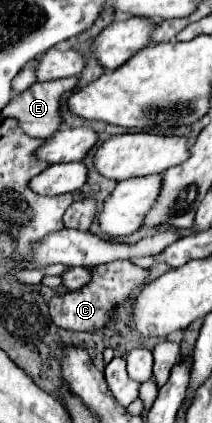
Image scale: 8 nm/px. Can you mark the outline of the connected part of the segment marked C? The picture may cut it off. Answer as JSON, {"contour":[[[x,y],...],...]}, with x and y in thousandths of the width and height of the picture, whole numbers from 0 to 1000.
{"contour":[[[524,619],[476,624],[429,638],[429,662],[401,671],[401,681],[316,690],[316,695],[259,695],[231,709],[231,742],[250,761],[307,780],[354,785],[458,785],[476,780],[533,747],[533,733],[656,676],[675,676],[703,657],[703,638],[656,634],[618,619]]]}

